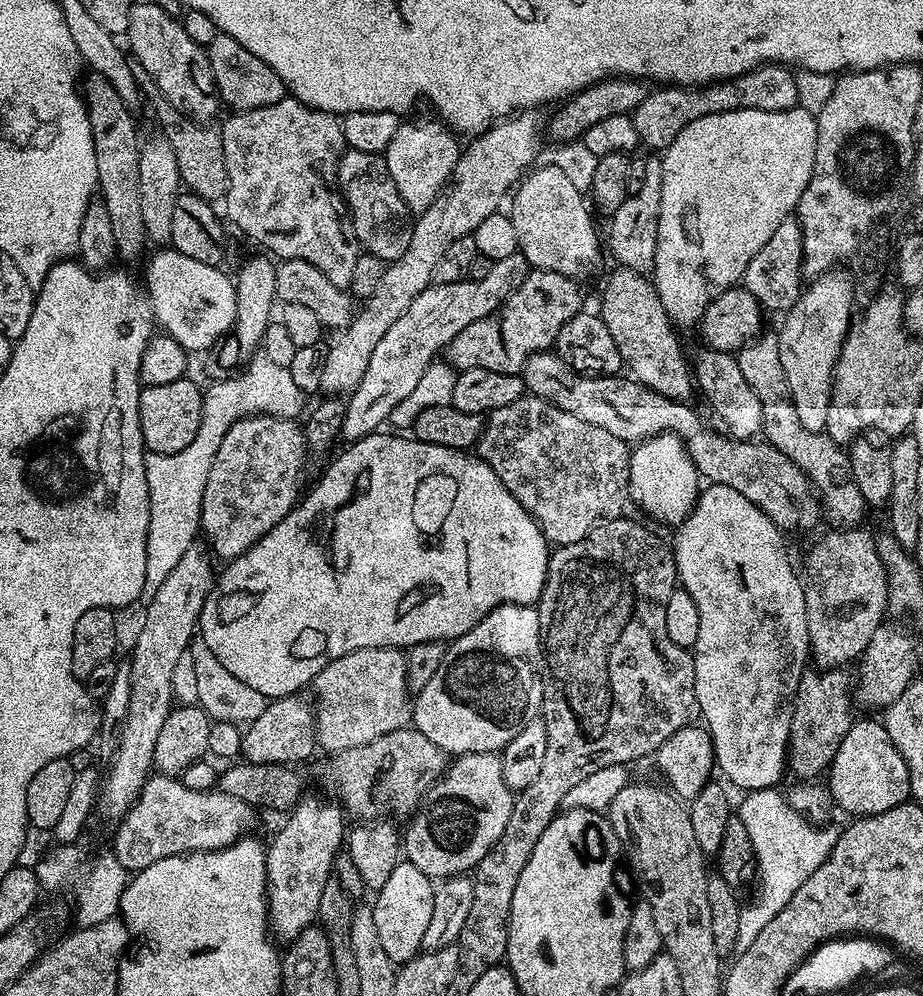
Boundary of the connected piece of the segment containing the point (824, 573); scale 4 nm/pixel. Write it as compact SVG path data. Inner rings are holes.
M864 526L841 528L839 530L828 530L828 533L826 533L825 536L822 537L821 540L818 541L808 552L808 561L804 564L804 572L802 568L802 583L804 586L804 593L806 594L806 618L808 619L810 642L812 643L810 656L817 669L827 670L830 668L838 668L847 665L847 660L852 660L852 662L859 661L870 643L870 638L873 637L874 632L878 630L881 624L885 623L886 617L889 615L888 572L884 569L884 563L878 554L878 546L876 545L876 542L877 537L875 535L871 536L871 534L864 529Z

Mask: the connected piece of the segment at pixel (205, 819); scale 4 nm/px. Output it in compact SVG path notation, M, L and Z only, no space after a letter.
M153 774L142 786L134 806L130 806L123 820L115 825L116 837L112 840L110 851L130 874L140 872L146 866L154 866L154 862L162 858L186 856L190 852L216 852L219 848L230 847L251 829L248 827L252 824L252 812L253 805L242 802L242 798L234 798L234 794L219 790L190 790L190 786L186 786L183 779Z

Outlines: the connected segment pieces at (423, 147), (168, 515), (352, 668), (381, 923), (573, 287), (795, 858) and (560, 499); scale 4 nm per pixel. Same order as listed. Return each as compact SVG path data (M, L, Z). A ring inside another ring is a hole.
M405 119L398 134L394 134L390 146L382 153L390 170L390 178L394 178L398 194L402 194L402 202L406 202L409 212L413 214L425 212L440 197L440 192L452 177L452 171L462 151L462 144L456 141L457 133L443 120L431 119Z
M256 354L244 368L241 376L229 375L227 378L217 379L209 388L203 389L204 417L198 426L198 434L194 434L194 442L186 446L186 450L178 450L178 454L158 454L148 452L144 458L146 466L146 482L150 490L150 526L148 527L148 561L146 562L146 583L144 596L153 594L166 582L170 570L182 562L182 554L190 550L198 540L200 532L200 511L202 510L202 490L206 490L206 478L210 478L210 466L214 466L214 454L218 454L218 446L222 446L222 438L226 438L226 430L234 426L244 416L281 416L284 420L299 417L299 412L305 411L304 400L306 393L298 390L294 378L290 378L290 370L278 366L278 362L270 362L270 358L263 354Z
M370 646L334 658L317 674L314 681L316 696L316 738L328 754L344 752L354 746L366 746L382 734L409 727L413 697L408 691L406 656L399 648Z
M402 862L394 866L386 886L375 893L376 904L371 905L374 914L374 926L378 926L378 939L386 954L390 954L393 964L399 966L407 960L413 960L422 951L422 938L426 938L426 929L430 927L430 913L434 911L434 880L422 874L418 866Z
M529 271L522 286L505 298L486 318L470 322L447 346L446 360L457 373L481 368L498 374L523 373L524 363L536 352L549 351L574 314L582 310L584 296L575 279L557 272Z
M776 788L754 790L745 795L745 800L738 804L740 821L750 830L750 842L756 854L758 865L758 881L760 889L752 901L745 903L740 909L738 922L738 938L736 948L743 950L762 934L762 926L770 922L794 898L798 886L818 870L828 860L832 848L836 844L837 829L812 828L813 821L809 817L796 812L783 795L779 796Z
M531 394L520 396L518 402L510 402L510 406L487 413L478 455L492 467L494 474L498 474L510 494L514 494L514 498L518 498L521 506L535 518L552 546L573 544L586 538L594 526L607 520L621 519L623 512L620 511L624 503L627 505L630 500L628 479L632 454L629 441L614 438L610 430L582 422L582 418L574 418L574 414L566 414L566 410Z

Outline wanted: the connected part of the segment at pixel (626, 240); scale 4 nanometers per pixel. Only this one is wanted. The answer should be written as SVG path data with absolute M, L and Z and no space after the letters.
M660 160L643 161L644 177L635 190L628 195L626 202L607 221L606 248L612 251L615 263L621 268L635 272L651 273L654 266L654 254L658 250L658 218L662 202L662 166Z

